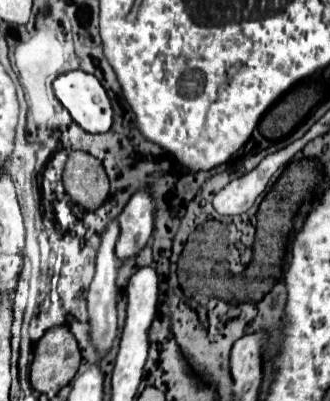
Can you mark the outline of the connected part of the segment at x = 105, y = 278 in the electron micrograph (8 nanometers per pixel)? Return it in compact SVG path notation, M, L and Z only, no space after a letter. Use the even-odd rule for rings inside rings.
M117 217L109 219L109 223L105 225L103 233L101 233L101 245L97 251L97 259L95 259L95 277L91 281L91 287L87 291L87 309L89 309L89 323L91 323L91 339L95 349L105 355L111 349L111 343L115 339L115 331L117 331L117 269L119 269L119 259L115 255L115 243L117 243L117 235L119 235L119 223Z

